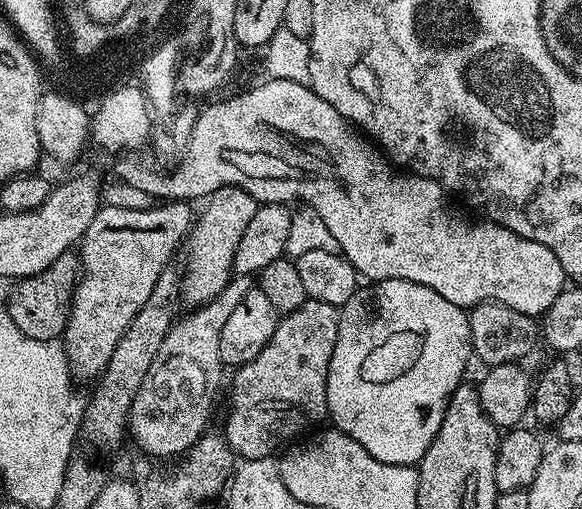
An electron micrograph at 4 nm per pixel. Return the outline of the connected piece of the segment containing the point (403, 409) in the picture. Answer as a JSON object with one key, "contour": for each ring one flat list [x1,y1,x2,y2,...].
{"contour":[[380,279,373,285,363,286,355,291,354,296,338,312,336,349,332,349,332,361,328,365,328,385,326,386,326,409,329,422,334,422,331,424,348,437,360,441,360,445,364,445,364,449,368,449,368,453,372,453,372,457,376,457,382,463,416,465,424,457,428,445,432,445,440,429,440,421,444,417,448,401,459,383,463,382,465,375,462,374,466,371,466,362,469,359,472,359,470,316,463,308,452,305,452,301,440,297,436,289,428,289,424,285,403,279]]}

